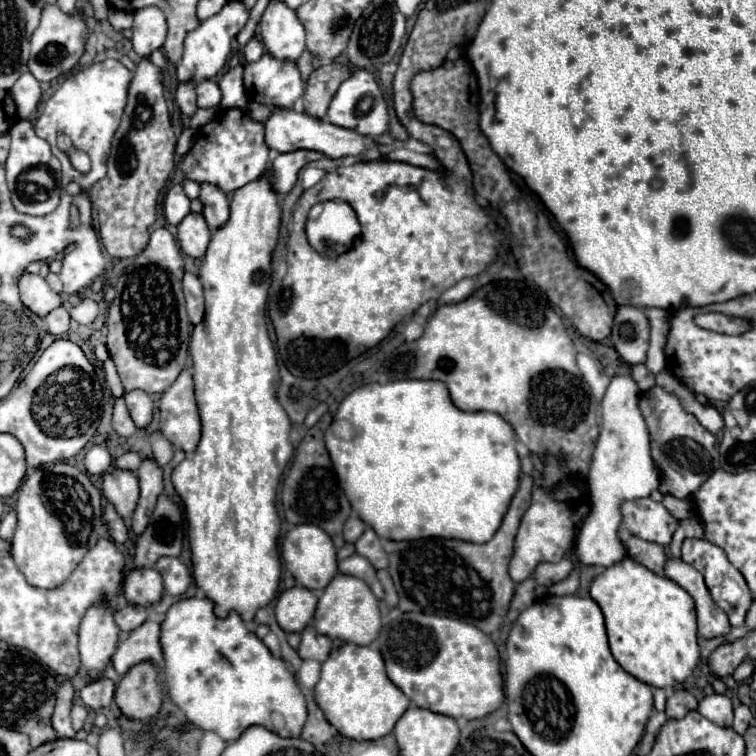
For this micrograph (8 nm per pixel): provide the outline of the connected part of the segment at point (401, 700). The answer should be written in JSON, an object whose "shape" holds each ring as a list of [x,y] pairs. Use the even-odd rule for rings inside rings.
{"shape":[[[350,642],[334,648],[328,660],[322,664],[322,674],[314,688],[314,696],[328,722],[342,736],[354,740],[376,740],[386,736],[410,706],[410,700],[404,696],[404,692],[386,676],[380,652]]]}

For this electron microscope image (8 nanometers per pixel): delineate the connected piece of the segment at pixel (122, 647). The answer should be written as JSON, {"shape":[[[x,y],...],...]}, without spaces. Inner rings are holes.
{"shape":[[[146,620],[144,624],[122,636],[112,656],[112,664],[118,674],[126,674],[128,668],[142,660],[154,660],[156,666],[162,664],[160,624],[154,620]]]}

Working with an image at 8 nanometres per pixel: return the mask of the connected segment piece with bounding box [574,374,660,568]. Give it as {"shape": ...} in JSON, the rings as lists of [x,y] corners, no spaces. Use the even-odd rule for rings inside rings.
{"shape":[[[614,376],[604,398],[602,398],[602,426],[594,448],[592,466],[588,472],[588,492],[592,500],[592,510],[578,530],[578,540],[574,552],[582,564],[612,566],[620,562],[626,554],[622,542],[618,540],[620,526],[620,504],[624,500],[646,498],[660,486],[660,472],[650,456],[650,438],[638,408],[638,386],[628,376]]]}

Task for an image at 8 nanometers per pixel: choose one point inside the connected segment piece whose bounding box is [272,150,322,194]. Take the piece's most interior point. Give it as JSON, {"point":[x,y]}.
{"point":[285,167]}

